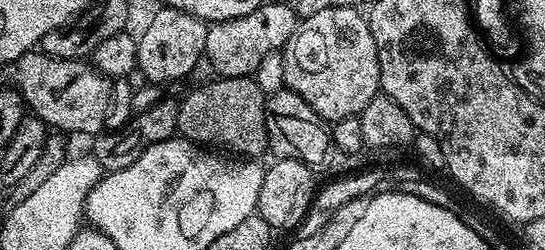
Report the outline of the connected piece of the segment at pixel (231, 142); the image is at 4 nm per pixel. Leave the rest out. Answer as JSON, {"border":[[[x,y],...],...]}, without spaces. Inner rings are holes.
{"border":[[[223,76],[194,88],[178,104],[178,132],[199,146],[213,146],[242,158],[258,158],[267,151],[267,93],[248,76]]]}

